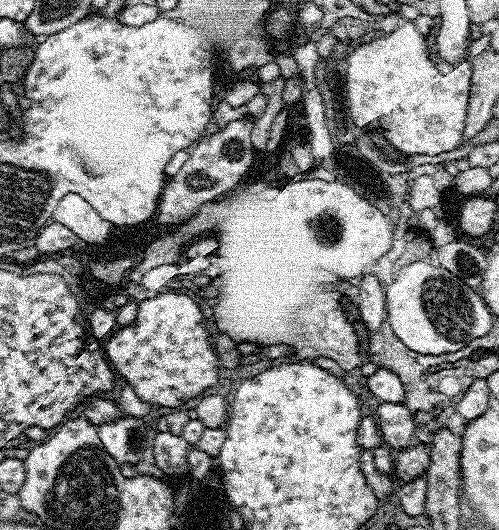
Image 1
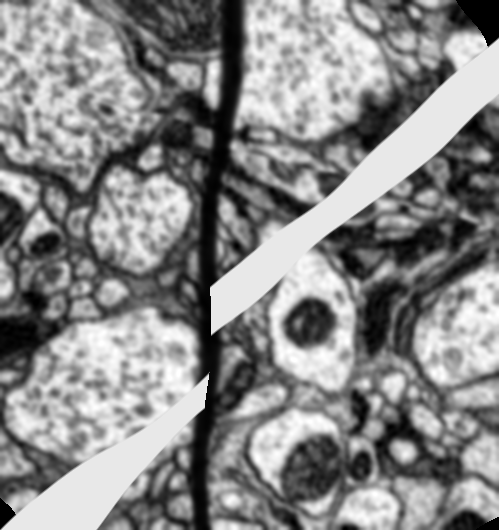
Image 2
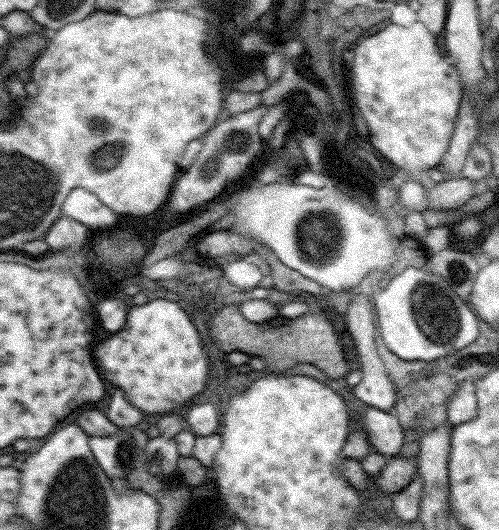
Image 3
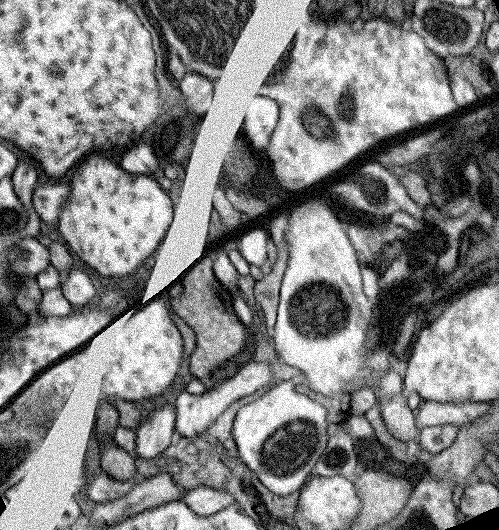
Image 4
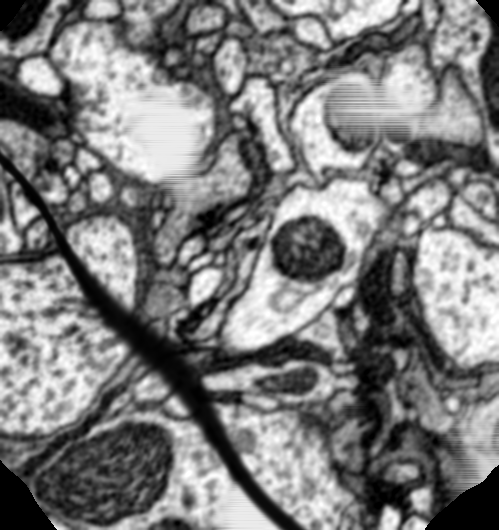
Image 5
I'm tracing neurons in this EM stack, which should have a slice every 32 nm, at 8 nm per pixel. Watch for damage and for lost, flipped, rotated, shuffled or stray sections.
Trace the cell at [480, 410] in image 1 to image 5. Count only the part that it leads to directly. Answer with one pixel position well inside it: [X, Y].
[309, 29]

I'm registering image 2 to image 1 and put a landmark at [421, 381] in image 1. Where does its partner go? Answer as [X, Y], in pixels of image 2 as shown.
[219, 474]

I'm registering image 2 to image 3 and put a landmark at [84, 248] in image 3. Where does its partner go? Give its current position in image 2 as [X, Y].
[178, 98]

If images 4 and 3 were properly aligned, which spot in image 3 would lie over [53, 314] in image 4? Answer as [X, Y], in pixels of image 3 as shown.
[217, 454]

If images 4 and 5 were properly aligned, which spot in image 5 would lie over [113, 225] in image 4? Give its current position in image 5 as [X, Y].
[101, 265]

